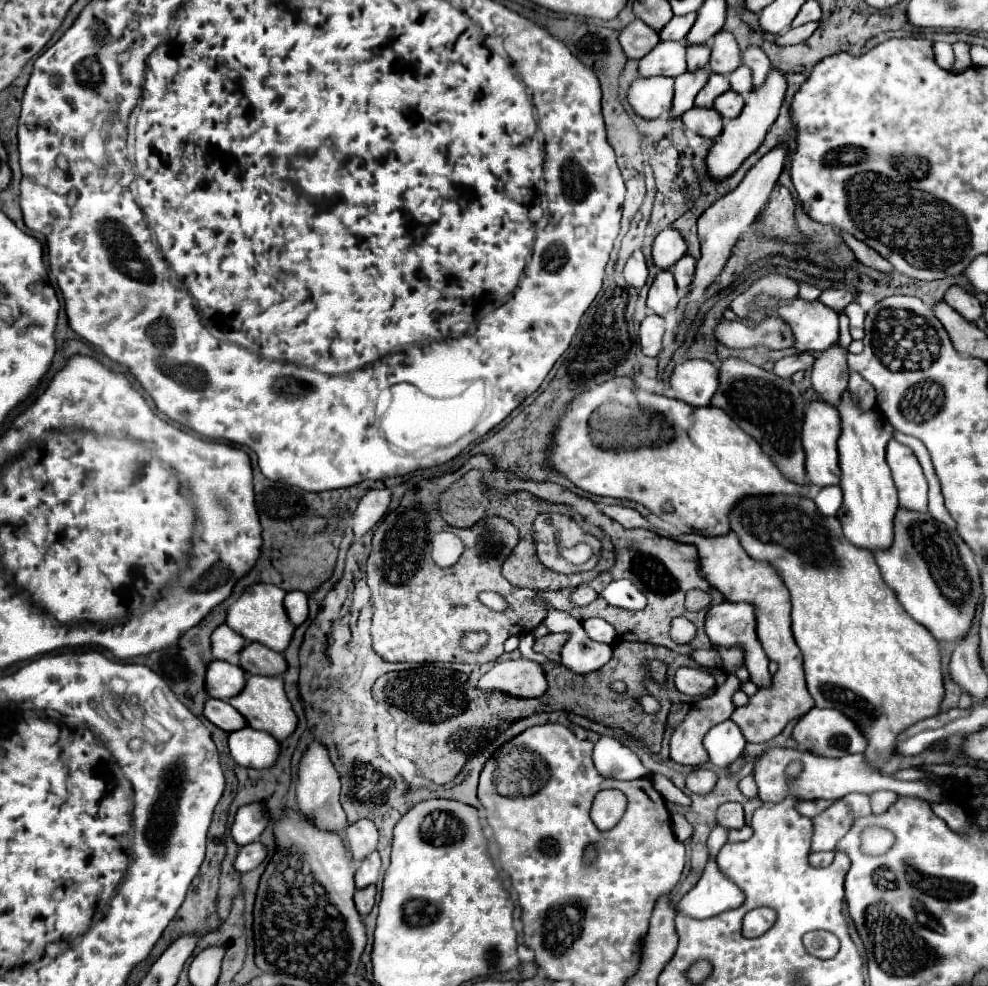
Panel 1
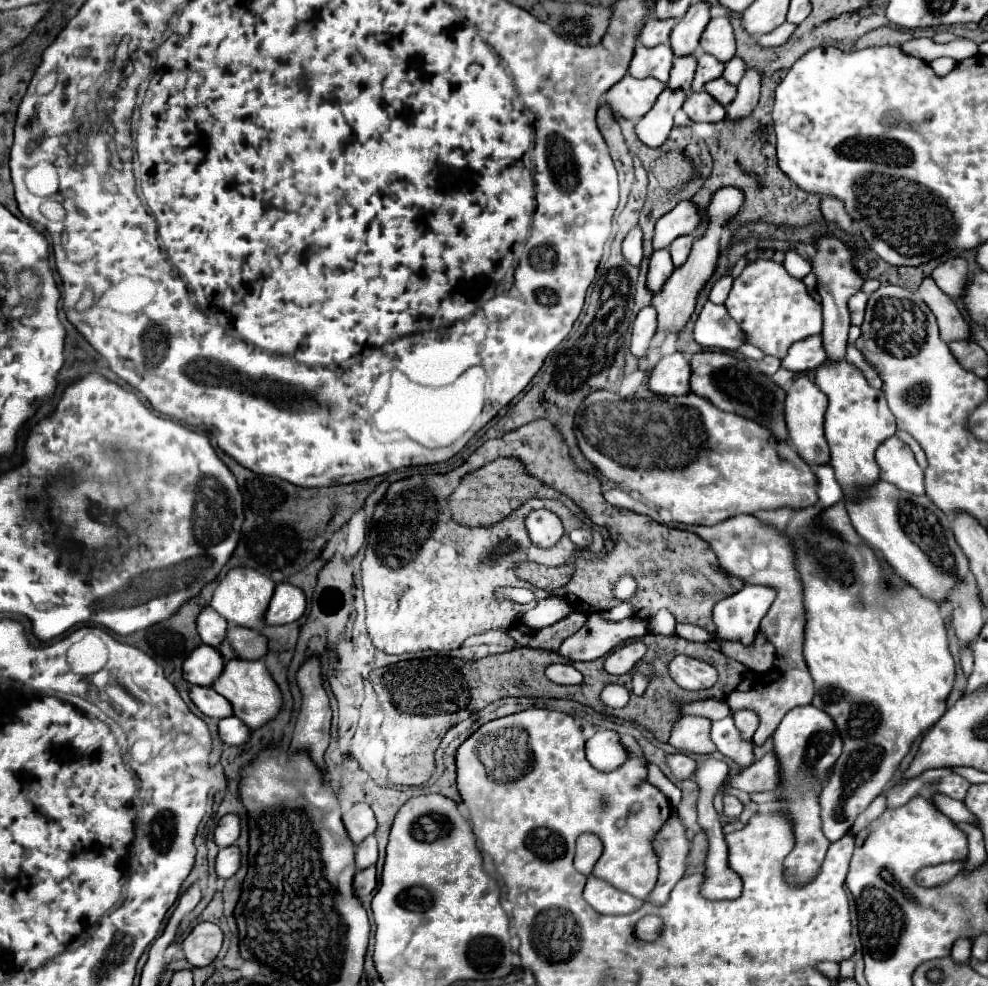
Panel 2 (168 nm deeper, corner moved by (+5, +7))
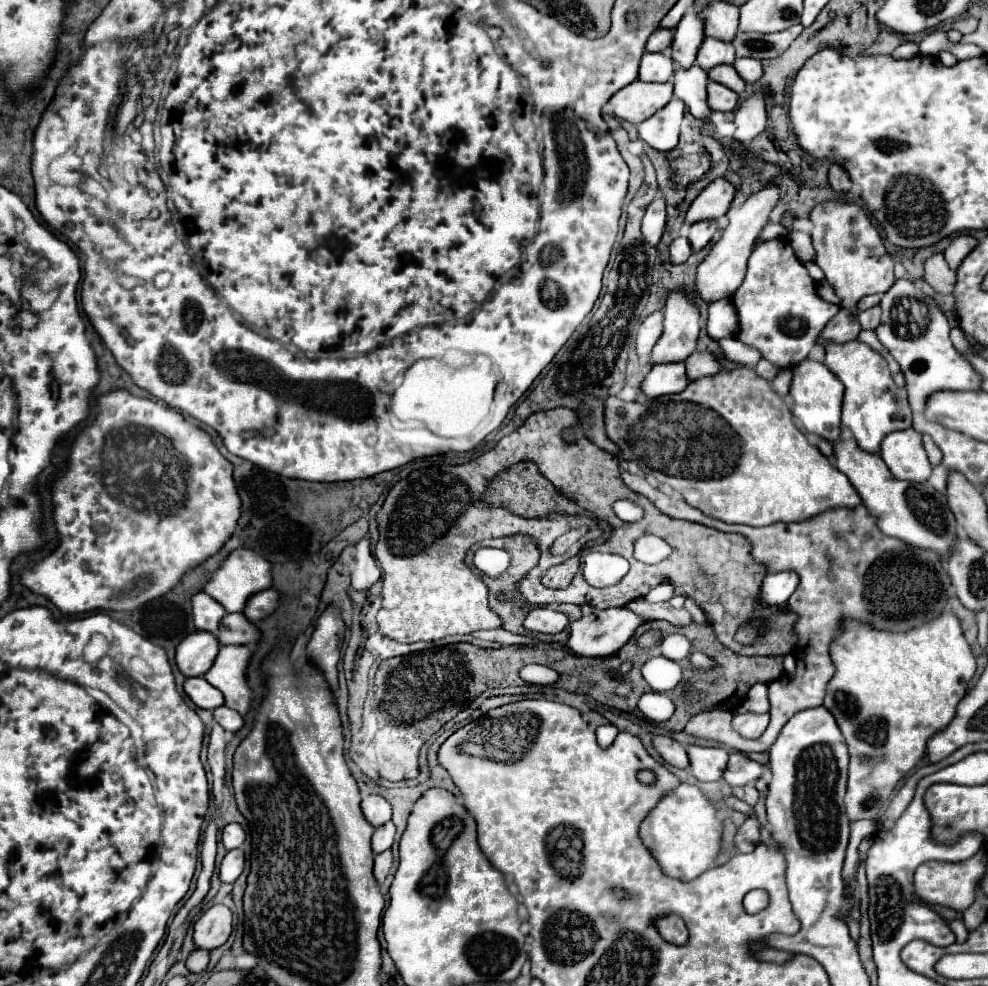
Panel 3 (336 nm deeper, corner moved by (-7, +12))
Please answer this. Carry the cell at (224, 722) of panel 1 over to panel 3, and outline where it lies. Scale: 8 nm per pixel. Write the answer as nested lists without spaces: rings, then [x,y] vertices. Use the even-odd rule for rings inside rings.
[[[203,677],[185,679],[183,689],[189,695],[189,699],[201,709],[215,709],[215,705],[223,705],[225,703],[223,701],[223,693],[219,689],[215,689],[213,685],[209,685]]]

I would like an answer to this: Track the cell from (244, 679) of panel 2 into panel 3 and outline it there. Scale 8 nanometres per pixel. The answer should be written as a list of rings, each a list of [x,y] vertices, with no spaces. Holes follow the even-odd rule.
[[[225,645],[219,649],[217,657],[215,657],[215,665],[211,665],[211,669],[203,675],[213,687],[217,687],[223,697],[225,697],[225,705],[239,711],[241,715],[245,715],[249,711],[249,703],[251,703],[251,689],[247,685],[245,679],[245,669],[251,657],[251,649],[245,645]]]

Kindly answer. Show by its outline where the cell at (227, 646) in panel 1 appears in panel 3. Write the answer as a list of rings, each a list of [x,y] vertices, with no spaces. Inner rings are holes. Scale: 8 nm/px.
[[[195,593],[195,597],[191,597],[191,609],[193,609],[195,627],[201,631],[209,631],[213,635],[219,629],[219,621],[227,613],[221,605],[217,605],[213,597],[205,593]]]

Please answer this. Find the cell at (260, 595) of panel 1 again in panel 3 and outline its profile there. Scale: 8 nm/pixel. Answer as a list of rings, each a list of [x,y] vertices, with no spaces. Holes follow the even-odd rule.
[[[241,547],[241,549],[235,549],[233,553],[227,555],[227,559],[219,565],[219,569],[213,573],[209,583],[203,587],[203,591],[207,595],[211,595],[217,603],[221,603],[225,607],[225,611],[241,613],[247,597],[251,597],[253,593],[269,589],[271,579],[273,579],[271,577],[271,563],[265,557],[261,557],[259,553]]]

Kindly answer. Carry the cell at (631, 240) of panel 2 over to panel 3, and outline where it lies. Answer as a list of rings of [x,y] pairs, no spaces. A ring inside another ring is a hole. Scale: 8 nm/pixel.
[[[657,197],[655,201],[649,203],[647,207],[647,213],[643,217],[643,237],[647,243],[651,245],[657,245],[661,235],[663,235],[663,229],[665,229],[665,219],[667,219],[667,211],[665,211],[665,201],[663,197]]]

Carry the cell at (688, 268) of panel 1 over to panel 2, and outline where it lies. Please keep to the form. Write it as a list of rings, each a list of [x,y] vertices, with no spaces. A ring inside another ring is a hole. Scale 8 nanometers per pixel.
[[[687,234],[687,236],[681,236],[677,240],[671,242],[669,246],[669,252],[671,252],[671,258],[673,258],[673,266],[679,268],[683,266],[683,262],[687,260],[689,252],[691,252],[691,244],[693,244],[693,236]]]

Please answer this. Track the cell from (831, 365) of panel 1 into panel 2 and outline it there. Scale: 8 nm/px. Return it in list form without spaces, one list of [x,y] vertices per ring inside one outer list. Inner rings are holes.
[[[823,238],[817,242],[817,252],[813,254],[811,266],[813,266],[813,272],[817,274],[817,292],[821,296],[821,306],[823,306],[823,332],[821,332],[823,348],[827,350],[827,360],[837,362],[837,360],[845,358],[847,334],[851,328],[847,300],[849,300],[849,296],[859,292],[863,278],[851,264],[849,248],[835,238]]]

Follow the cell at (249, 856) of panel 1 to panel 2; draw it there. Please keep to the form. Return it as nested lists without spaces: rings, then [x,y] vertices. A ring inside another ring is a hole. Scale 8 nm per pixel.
[[[227,846],[227,848],[221,848],[219,854],[217,854],[217,862],[215,862],[215,868],[217,868],[217,876],[221,880],[227,880],[231,878],[241,866],[241,850],[239,846]]]

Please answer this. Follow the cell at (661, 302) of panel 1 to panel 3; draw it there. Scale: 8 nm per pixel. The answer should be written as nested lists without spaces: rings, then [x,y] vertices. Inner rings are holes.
[[[677,237],[677,239],[671,243],[669,251],[671,251],[671,261],[673,261],[673,263],[685,263],[687,257],[693,253],[691,243],[687,241],[687,237]]]

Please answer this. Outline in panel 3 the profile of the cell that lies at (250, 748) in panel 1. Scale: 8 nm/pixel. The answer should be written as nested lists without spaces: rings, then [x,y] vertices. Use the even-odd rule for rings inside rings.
[[[225,705],[213,709],[213,719],[215,719],[225,731],[231,731],[231,733],[243,727],[241,715],[239,715],[235,709],[227,709]]]

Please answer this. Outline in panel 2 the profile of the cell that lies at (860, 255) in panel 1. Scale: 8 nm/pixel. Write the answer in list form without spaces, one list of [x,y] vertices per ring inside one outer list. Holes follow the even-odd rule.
[[[825,196],[825,198],[821,200],[821,212],[823,212],[825,220],[833,222],[833,224],[835,224],[837,228],[841,228],[843,232],[847,232],[847,234],[851,234],[851,236],[855,234],[855,232],[853,232],[853,226],[851,226],[851,218],[847,216],[841,200],[831,198],[831,196]]]

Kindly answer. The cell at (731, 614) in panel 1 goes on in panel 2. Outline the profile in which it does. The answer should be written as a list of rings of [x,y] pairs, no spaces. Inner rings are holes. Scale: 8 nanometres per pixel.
[[[745,584],[733,596],[727,596],[727,598],[723,598],[715,604],[715,608],[713,608],[715,632],[707,632],[707,630],[695,628],[691,624],[677,624],[677,634],[685,640],[691,640],[691,642],[705,642],[707,644],[711,640],[735,640],[735,642],[743,642],[743,646],[751,646],[751,642],[755,642],[755,638],[757,638],[759,622],[767,614],[773,600],[775,600],[775,590],[773,588]]]

